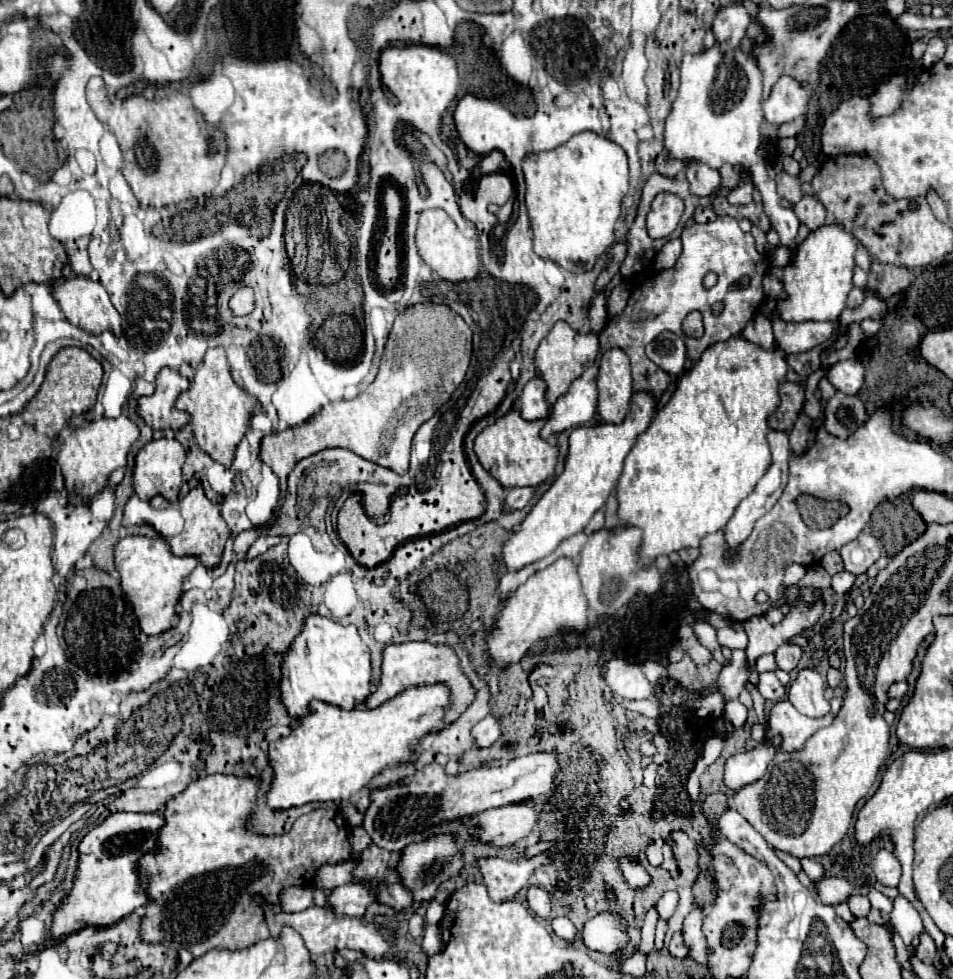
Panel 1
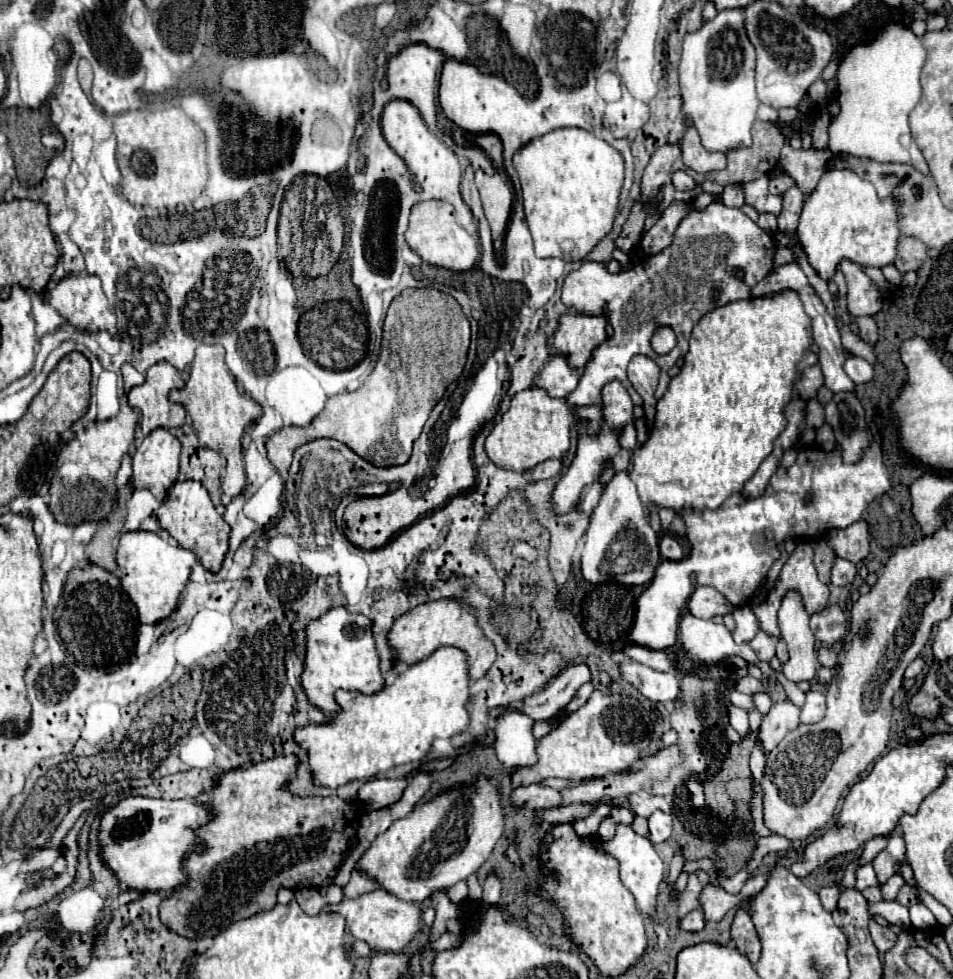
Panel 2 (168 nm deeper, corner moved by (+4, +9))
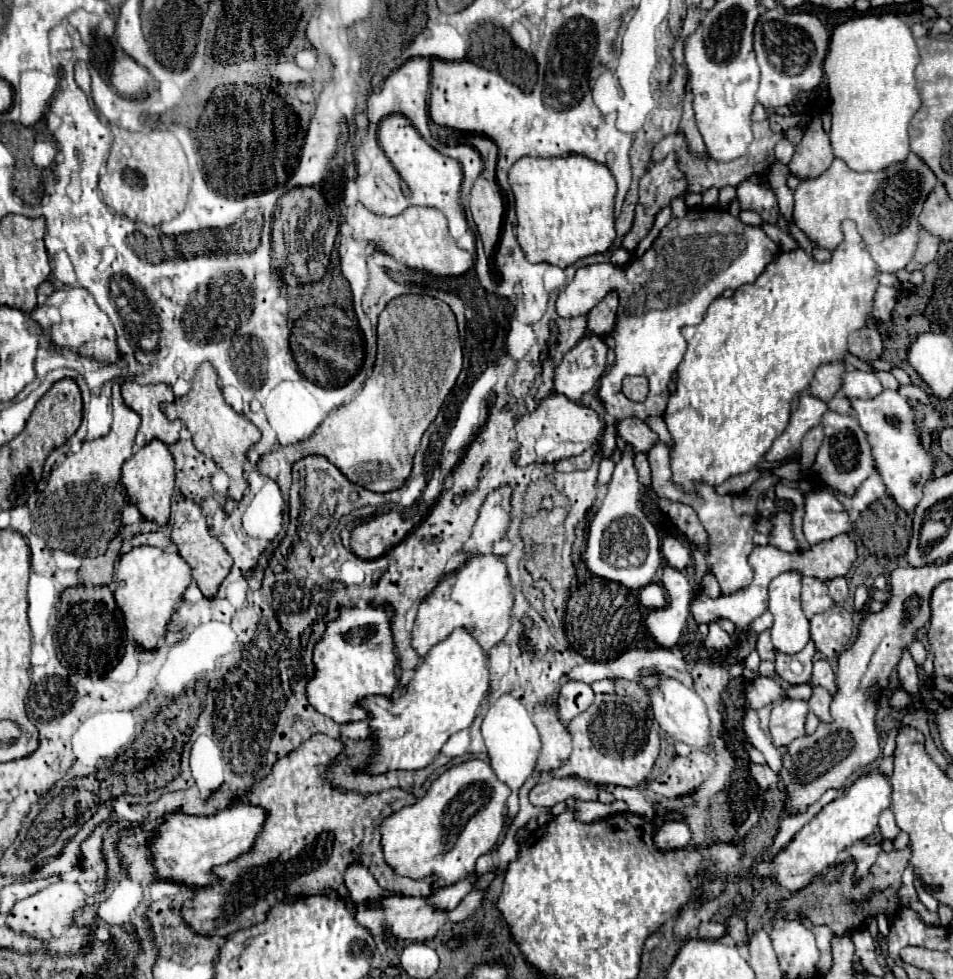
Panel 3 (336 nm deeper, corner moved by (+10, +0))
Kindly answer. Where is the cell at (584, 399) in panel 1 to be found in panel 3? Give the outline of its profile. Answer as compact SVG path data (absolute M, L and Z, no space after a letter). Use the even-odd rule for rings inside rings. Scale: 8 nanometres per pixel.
M699 208L699 210L689 210L685 218L673 218L657 236L653 246L637 258L627 270L621 270L611 264L591 264L583 266L575 272L573 282L565 286L565 290L559 292L557 296L557 314L561 318L575 318L575 316L585 316L595 304L599 304L609 292L619 294L619 308L617 308L617 324L613 330L615 338L615 364L605 370L599 382L597 398L603 402L605 412L613 418L625 418L625 416L635 416L635 418L649 418L649 416L661 416L667 406L669 390L667 384L671 382L671 374L677 370L683 354L685 354L685 338L681 336L681 328L685 324L699 324L707 306L719 298L727 288L739 288L743 284L755 282L765 266L777 256L779 246L767 238L767 234L761 228L753 228L743 224L739 218L733 218L727 210L719 208ZM627 374L637 374L649 378L649 396L645 402L637 404L631 402L623 396L621 392L621 380Z

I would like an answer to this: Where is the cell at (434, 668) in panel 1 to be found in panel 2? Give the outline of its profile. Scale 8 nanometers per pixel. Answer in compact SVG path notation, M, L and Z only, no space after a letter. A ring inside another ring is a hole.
M453 597L421 603L413 607L411 611L407 611L405 615L401 615L389 633L389 645L395 647L397 659L407 665L427 659L439 647L445 647L445 645L459 647L469 655L469 675L473 681L483 677L489 671L497 655L495 645L487 639L483 629L477 625L477 617L473 615L473 609L467 609L461 601Z

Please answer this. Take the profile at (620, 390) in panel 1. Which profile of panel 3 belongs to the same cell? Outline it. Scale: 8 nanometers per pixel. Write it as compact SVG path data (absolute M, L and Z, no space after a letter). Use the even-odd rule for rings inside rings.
M623 418L615 422L617 436L629 444L635 452L647 452L651 444L657 440L657 434L649 430L649 426L639 418Z

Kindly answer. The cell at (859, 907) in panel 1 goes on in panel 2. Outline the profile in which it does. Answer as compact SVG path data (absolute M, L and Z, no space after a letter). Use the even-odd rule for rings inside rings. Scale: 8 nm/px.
M897 901L871 903L871 917L875 917L875 915L881 915L881 917L885 917L889 923L899 925L899 927L903 927L903 929L909 929L909 927L911 927L909 907L899 905Z

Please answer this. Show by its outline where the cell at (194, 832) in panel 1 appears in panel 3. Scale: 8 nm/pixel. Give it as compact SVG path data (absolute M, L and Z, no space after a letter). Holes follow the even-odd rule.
M323 734L309 738L307 742L303 742L303 746L299 750L295 750L289 756L275 762L271 772L263 780L255 782L253 786L249 786L243 792L243 796L241 796L243 802L263 808L267 818L261 826L261 832L259 832L253 848L249 852L241 854L239 858L231 860L229 864L215 866L213 874L217 880L213 884L209 884L207 888L199 890L191 900L187 900L183 904L181 918L195 934L227 938L229 934L233 934L239 928L247 928L251 924L263 922L267 910L287 896L295 898L295 896L319 894L319 896L331 896L331 898L345 898L347 888L343 884L343 872L353 862L361 862L363 866L367 866L371 870L371 874L375 876L375 880L385 890L393 890L393 892L399 892L405 896L421 896L421 894L429 894L433 890L431 878L425 878L419 882L409 880L409 878L399 878L383 862L381 844L379 844L381 842L379 828L381 828L383 820L393 816L401 808L411 806L415 802L415 796L409 792L403 792L399 788L393 788L393 790L387 790L381 794L371 794L371 796L331 790L327 786L327 782L321 778L321 774L323 774L325 766L329 764L329 760L335 758L339 752L341 752L339 740L327 738Z

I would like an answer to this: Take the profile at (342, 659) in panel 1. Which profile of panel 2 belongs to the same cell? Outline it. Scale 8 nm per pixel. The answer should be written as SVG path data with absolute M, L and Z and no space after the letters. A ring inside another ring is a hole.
M335 607L311 621L307 627L307 657L303 671L303 689L313 705L327 715L335 715L341 707L335 701L335 691L361 691L365 695L383 689L385 679L379 671L379 657L373 639L373 621L365 615L349 613L345 607Z

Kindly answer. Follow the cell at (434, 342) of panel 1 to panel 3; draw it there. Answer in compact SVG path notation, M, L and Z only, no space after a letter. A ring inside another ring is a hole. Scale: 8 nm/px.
M415 294L395 298L379 316L377 362L363 390L351 402L333 410L311 438L295 446L277 446L261 456L257 462L259 472L275 480L287 498L293 462L317 454L329 458L355 484L367 486L373 492L397 490L411 474L413 454L419 448L421 436L451 392L461 372L461 362L455 314L445 302Z

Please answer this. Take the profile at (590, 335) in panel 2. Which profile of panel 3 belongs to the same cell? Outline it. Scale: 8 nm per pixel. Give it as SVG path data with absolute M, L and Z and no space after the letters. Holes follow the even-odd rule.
M611 292L587 314L587 334L607 338L615 324L615 310L617 310L617 294Z

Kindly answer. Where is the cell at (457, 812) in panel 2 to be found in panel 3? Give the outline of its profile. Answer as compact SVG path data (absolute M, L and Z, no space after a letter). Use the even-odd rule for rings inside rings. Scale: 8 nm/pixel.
M467 760L443 772L427 790L427 794L413 806L405 806L381 824L381 848L385 862L399 874L413 880L433 876L433 886L453 886L475 872L475 862L487 854L499 840L507 816L507 798L511 790L503 784L489 764L481 760Z

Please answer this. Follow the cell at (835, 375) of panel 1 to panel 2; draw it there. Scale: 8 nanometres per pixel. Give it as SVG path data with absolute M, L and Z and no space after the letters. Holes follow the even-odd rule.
M849 357L845 361L845 373L853 379L853 383L861 385L861 383L869 383L873 381L873 365L869 365L865 359L861 357Z

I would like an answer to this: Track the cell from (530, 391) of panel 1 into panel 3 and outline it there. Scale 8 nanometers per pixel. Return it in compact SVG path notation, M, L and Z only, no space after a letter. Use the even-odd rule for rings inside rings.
M585 336L573 350L569 350L563 360L555 366L553 390L569 400L579 400L583 394L599 384L605 372L607 344L601 338Z

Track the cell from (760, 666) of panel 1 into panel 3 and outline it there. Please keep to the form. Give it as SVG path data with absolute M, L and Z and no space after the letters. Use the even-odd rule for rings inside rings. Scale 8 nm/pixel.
M769 630L759 634L759 638L757 638L757 654L759 654L761 660L775 660L775 648L771 644Z

